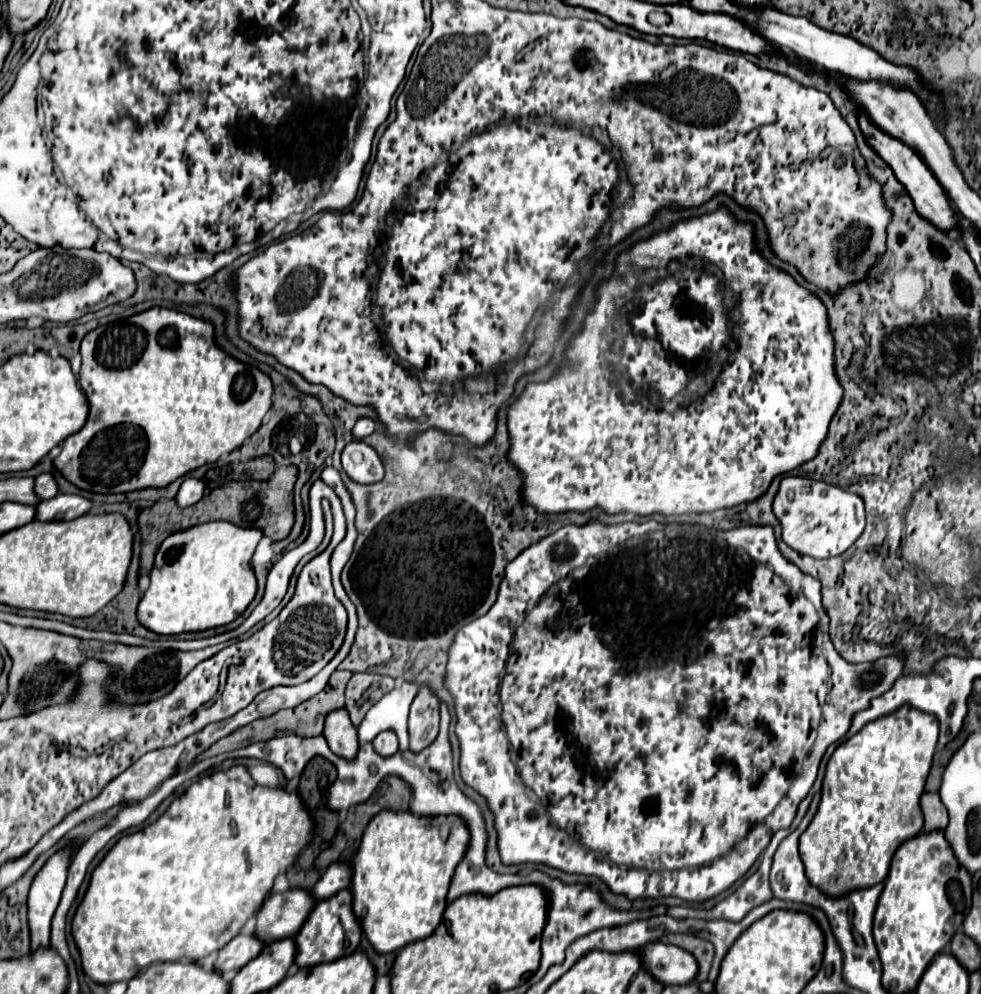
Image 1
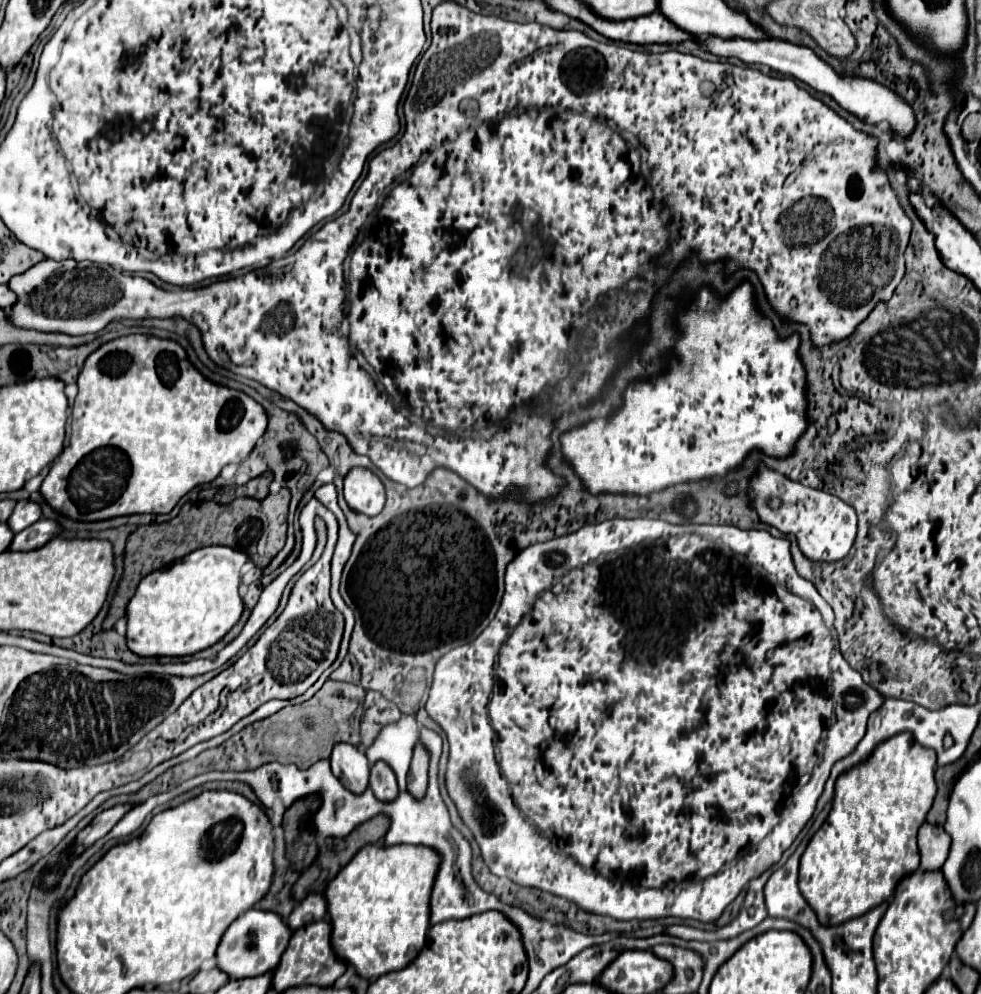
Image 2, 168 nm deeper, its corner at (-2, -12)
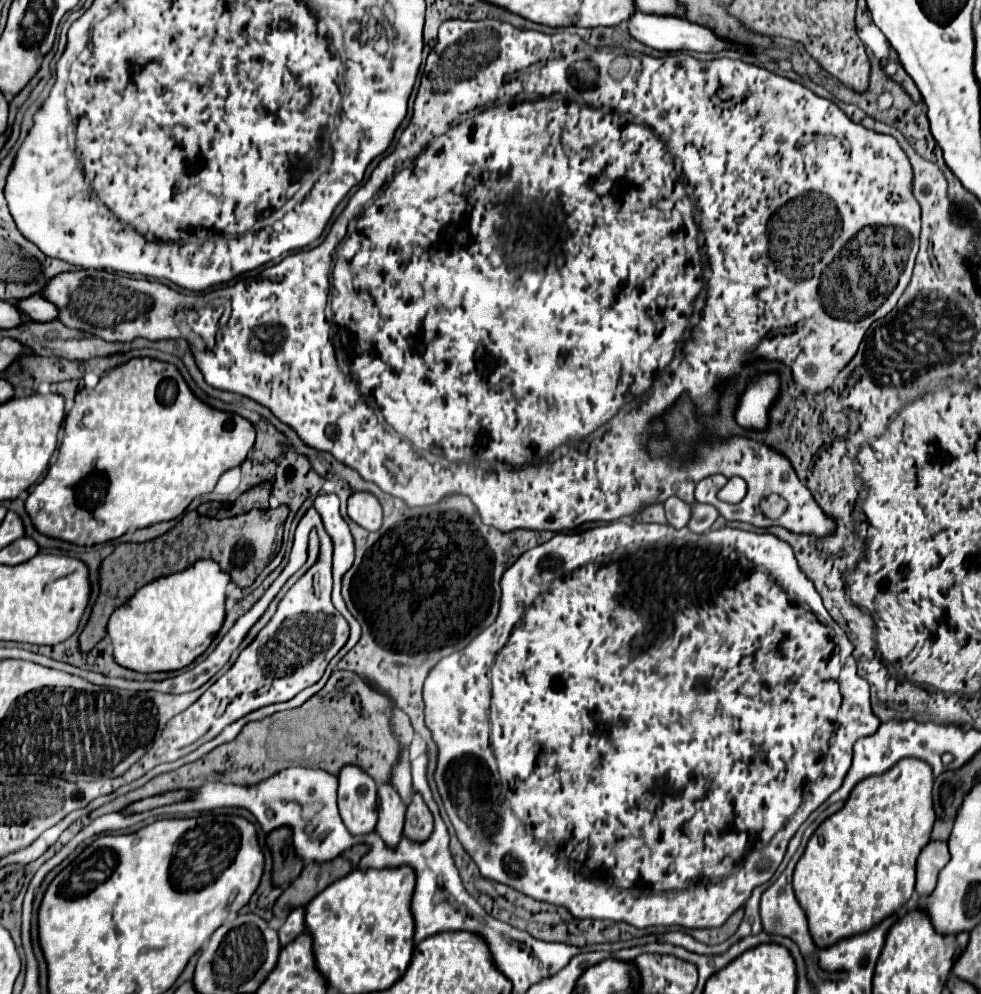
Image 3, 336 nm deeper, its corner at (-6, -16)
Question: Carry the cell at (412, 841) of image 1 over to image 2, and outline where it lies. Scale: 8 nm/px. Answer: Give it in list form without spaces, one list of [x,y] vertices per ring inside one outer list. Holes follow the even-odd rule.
[[[367,844],[363,846],[355,858],[329,882],[325,888],[327,908],[333,928],[333,942],[335,952],[353,964],[355,970],[363,978],[379,978],[387,972],[401,970],[411,964],[419,952],[427,944],[429,932],[429,918],[431,918],[431,892],[441,866],[441,856],[437,850],[429,846],[415,846],[415,844]]]

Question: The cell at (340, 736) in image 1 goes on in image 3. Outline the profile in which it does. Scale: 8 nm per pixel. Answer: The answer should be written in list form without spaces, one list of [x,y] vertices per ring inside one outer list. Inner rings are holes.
[[[343,768],[339,774],[339,814],[353,836],[375,830],[377,786],[359,768]]]

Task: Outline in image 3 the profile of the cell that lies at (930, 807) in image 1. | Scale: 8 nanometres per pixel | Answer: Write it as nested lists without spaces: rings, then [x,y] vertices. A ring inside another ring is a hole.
[[[929,842],[917,858],[917,894],[929,896],[935,890],[941,868],[949,862],[947,842]]]

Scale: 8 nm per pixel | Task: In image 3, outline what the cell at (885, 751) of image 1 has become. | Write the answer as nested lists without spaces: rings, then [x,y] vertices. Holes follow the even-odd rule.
[[[899,760],[899,764],[883,776],[861,780],[845,806],[815,830],[795,866],[793,890],[807,916],[811,938],[819,948],[829,948],[839,940],[871,930],[911,900],[915,888],[915,860],[929,844],[935,822],[931,790],[933,776],[923,760]]]

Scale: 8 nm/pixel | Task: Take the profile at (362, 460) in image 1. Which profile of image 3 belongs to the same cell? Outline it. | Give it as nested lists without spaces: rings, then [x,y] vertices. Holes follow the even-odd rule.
[[[355,492],[355,496],[349,498],[349,506],[347,506],[347,514],[349,518],[359,524],[361,528],[375,532],[381,528],[381,504],[373,494],[367,492]]]

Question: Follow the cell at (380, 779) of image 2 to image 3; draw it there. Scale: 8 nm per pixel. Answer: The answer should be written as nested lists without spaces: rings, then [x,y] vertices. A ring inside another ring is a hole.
[[[391,784],[379,786],[379,822],[377,834],[385,842],[387,848],[397,848],[401,834],[403,834],[403,820],[405,820],[405,806]]]

